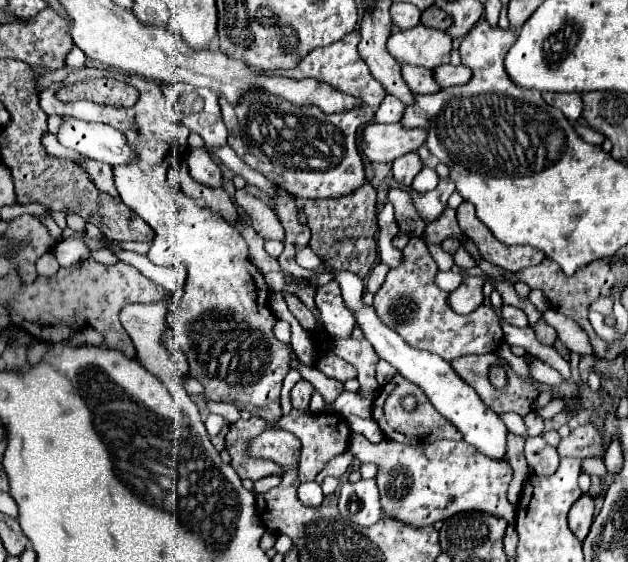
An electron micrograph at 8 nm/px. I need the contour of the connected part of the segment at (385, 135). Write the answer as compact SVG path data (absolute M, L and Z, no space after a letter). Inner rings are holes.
M371 122L363 130L363 154L371 162L393 162L395 158L415 152L427 140L423 128L401 128L399 124Z

